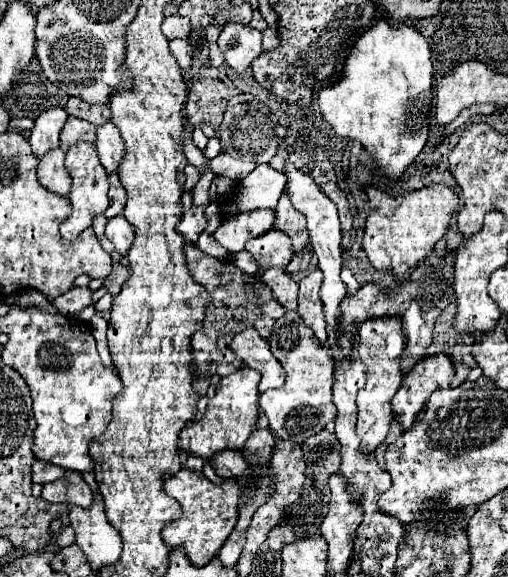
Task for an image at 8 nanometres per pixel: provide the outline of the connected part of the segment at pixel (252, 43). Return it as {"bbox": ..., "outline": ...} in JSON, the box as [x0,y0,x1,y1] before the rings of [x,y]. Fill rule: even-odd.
{"bbox":[217,23,263,73],"outline":[[[227,23],[219,35],[217,45],[223,51],[227,65],[237,73],[243,73],[251,61],[263,53],[261,33],[251,25]]]}

